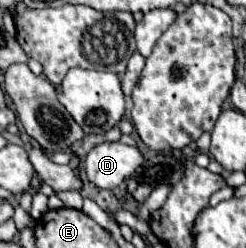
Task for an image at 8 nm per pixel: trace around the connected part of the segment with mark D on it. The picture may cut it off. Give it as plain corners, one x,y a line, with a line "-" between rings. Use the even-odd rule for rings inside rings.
105,142
97,144
83,160
85,174
89,182
99,188
113,190
129,178
135,168
139,168
143,156
137,148
125,146
121,142

